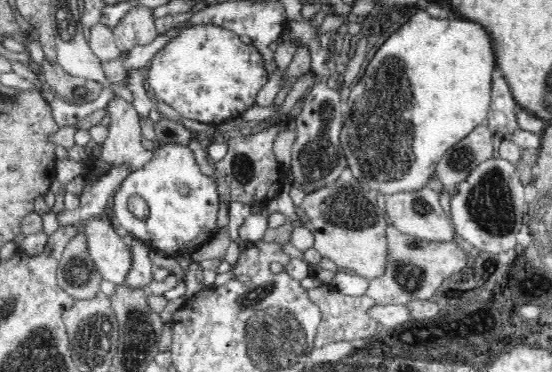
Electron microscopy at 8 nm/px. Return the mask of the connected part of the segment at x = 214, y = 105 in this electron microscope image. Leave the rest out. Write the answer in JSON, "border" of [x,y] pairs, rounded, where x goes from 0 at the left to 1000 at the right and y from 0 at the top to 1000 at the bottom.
{"border":[[[361,67],[361,73],[339,73],[332,78],[317,105],[304,105],[304,113],[275,151],[270,169],[270,185],[264,202],[264,231],[266,245],[272,253],[283,255],[293,272],[308,282],[328,309],[344,323],[353,323],[359,328],[371,331],[406,331],[411,320],[422,320],[438,312],[444,296],[455,282],[462,280],[462,261],[466,261],[466,247],[484,223],[484,183],[482,161],[475,148],[475,140],[460,124],[460,118],[447,118],[437,110],[437,97],[428,91],[417,75],[404,73],[402,67]]]}

